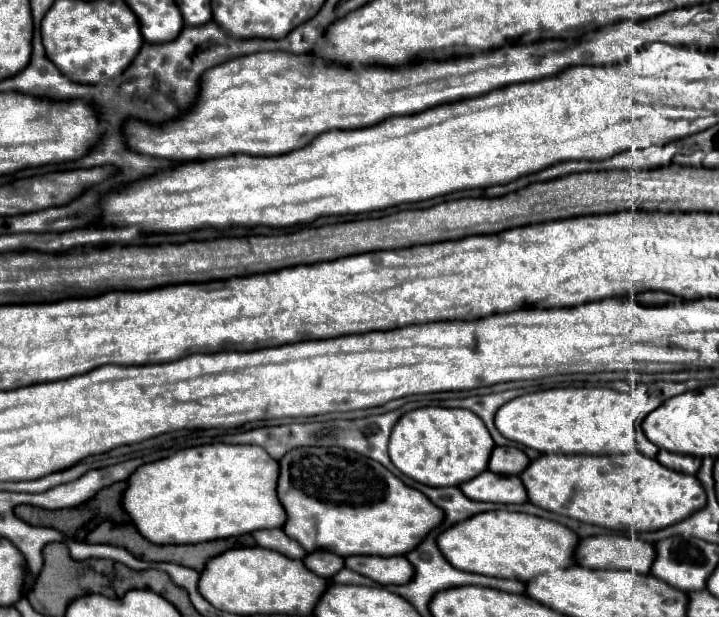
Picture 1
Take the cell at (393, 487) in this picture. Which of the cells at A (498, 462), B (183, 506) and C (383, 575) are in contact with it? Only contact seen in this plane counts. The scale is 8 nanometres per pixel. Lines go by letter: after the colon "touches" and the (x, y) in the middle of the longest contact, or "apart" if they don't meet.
A: apart
B: touches (278, 497)
C: touches (375, 555)

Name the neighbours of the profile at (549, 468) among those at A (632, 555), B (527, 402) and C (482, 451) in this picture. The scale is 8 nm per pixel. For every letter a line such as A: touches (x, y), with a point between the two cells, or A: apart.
A: touches (624, 532)
B: touches (586, 454)
C: apart

